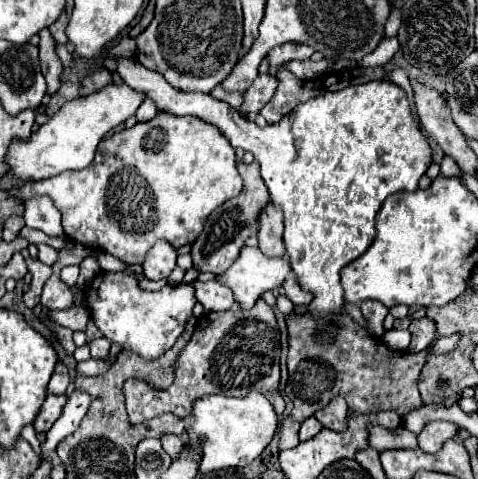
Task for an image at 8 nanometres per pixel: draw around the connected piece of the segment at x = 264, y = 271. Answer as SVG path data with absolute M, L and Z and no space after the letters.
M243 248L241 258L220 274L218 281L233 290L243 308L251 308L265 290L273 290L291 272L285 258L267 258L259 248Z

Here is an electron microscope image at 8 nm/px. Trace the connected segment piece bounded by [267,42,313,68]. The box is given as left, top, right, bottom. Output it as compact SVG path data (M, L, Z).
M281 44L275 46L269 54L267 54L267 62L269 66L279 66L287 60L309 60L309 56L313 54L313 50L309 46L299 46L299 44Z

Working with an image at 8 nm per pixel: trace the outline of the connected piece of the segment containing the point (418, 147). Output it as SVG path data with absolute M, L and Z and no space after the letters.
M119 58L117 74L125 80L127 86L151 98L159 110L177 116L189 114L201 118L203 122L217 126L233 148L253 152L255 160L261 164L261 174L269 188L271 202L275 206L281 206L285 216L285 248L291 268L301 290L313 296L307 310L319 322L323 322L323 328L319 328L315 336L325 342L335 340L339 332L335 318L347 304L339 278L341 270L361 254L365 254L365 250L371 246L375 238L375 214L387 194L399 190L415 190L421 174L425 174L427 166L431 164L431 148L427 144L427 136L411 118L407 94L389 80L373 80L311 98L295 106L295 110L283 116L277 124L259 128L253 120L245 120L233 106L213 98L211 94L175 90L159 72L141 66L139 62L135 62L135 58Z

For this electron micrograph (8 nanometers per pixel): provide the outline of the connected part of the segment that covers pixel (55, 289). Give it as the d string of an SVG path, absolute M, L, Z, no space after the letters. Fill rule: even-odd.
M61 258L55 266L53 266L53 274L51 278L45 282L43 286L43 294L41 294L41 304L49 310L63 310L73 306L73 292L71 288L59 278L59 268L63 262L71 262L71 258Z

